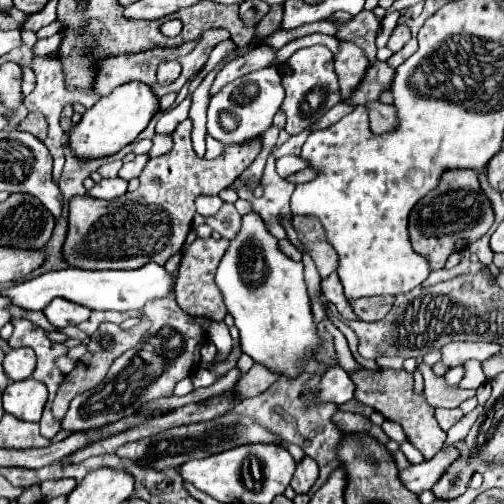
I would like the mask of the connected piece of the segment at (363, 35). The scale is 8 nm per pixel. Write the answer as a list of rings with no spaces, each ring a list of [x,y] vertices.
[[[362,10],[358,16],[354,16],[352,22],[338,24],[338,28],[340,30],[338,30],[336,36],[340,40],[358,44],[366,52],[370,64],[372,64],[372,60],[376,60],[376,44],[374,44],[374,40],[376,40],[378,28],[380,28],[380,20],[372,12]]]

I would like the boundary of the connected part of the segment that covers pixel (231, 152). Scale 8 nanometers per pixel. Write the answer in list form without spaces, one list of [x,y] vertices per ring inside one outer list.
[[[184,120],[172,134],[174,146],[168,154],[152,158],[142,174],[140,186],[114,200],[96,200],[76,196],[70,202],[68,236],[64,242],[64,258],[74,268],[84,270],[136,270],[148,262],[164,266],[170,256],[180,252],[196,214],[194,200],[198,196],[216,196],[228,188],[258,156],[262,140],[240,146],[224,146],[224,154],[216,160],[198,158],[190,142],[192,122]]]

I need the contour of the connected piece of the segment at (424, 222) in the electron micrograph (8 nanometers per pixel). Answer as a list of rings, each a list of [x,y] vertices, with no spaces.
[[[448,170],[440,178],[438,186],[432,192],[428,192],[416,204],[416,208],[412,208],[408,230],[410,230],[412,248],[424,258],[428,258],[432,270],[438,270],[444,268],[450,254],[460,252],[456,248],[458,240],[466,240],[466,246],[470,246],[472,242],[482,238],[492,224],[494,224],[494,210],[490,200],[480,188],[476,172]]]

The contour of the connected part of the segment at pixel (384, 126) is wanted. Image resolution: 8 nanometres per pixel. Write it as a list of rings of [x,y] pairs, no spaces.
[[[368,102],[366,108],[370,112],[370,128],[372,128],[372,134],[394,132],[398,128],[396,108],[394,106],[386,106],[382,102]]]

